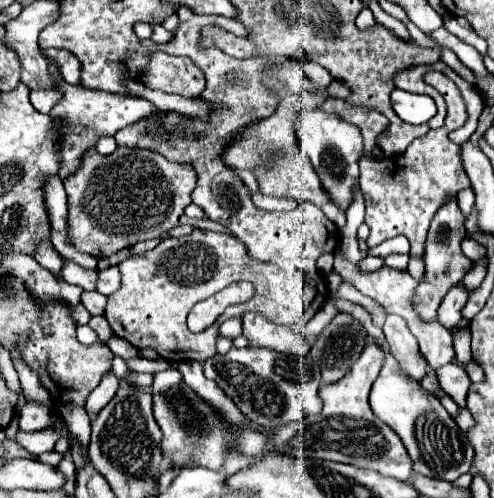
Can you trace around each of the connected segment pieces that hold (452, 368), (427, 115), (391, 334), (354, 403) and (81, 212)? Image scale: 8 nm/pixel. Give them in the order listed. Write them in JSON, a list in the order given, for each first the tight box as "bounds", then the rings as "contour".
[{"bounds":[438,364,470,408],"contour":[[[446,364],[442,370],[438,370],[438,380],[442,390],[460,406],[466,408],[466,394],[470,388],[470,378],[464,372],[464,368],[456,364]]]},{"bounds":[392,90,436,124],"contour":[[[406,90],[392,92],[392,108],[408,124],[424,124],[436,114],[436,102],[426,94],[412,94]]]},{"bounds":[384,314,426,378],"contour":[[[388,314],[384,322],[384,334],[388,340],[388,352],[394,354],[394,358],[398,358],[406,374],[410,374],[412,378],[424,378],[426,362],[422,362],[422,366],[420,362],[416,362],[416,358],[420,358],[420,350],[418,350],[418,342],[412,340],[412,332],[408,330],[406,320],[400,316]]]},{"bounds":[272,342,412,480],"contour":[[[374,342],[364,348],[360,358],[350,366],[344,378],[340,378],[334,384],[320,386],[320,398],[324,398],[324,418],[320,416],[308,416],[302,418],[302,422],[284,426],[282,430],[274,430],[272,444],[278,452],[294,454],[294,456],[312,456],[320,460],[334,460],[334,462],[346,462],[354,464],[358,468],[370,468],[384,476],[392,476],[398,480],[408,480],[412,476],[412,460],[402,444],[398,440],[398,434],[384,424],[382,420],[372,414],[368,404],[368,392],[378,376],[378,370],[382,366],[384,350],[378,348]]]},{"bounds":[64,146,230,256],"contour":[[[118,146],[110,156],[104,156],[96,150],[88,150],[82,158],[80,168],[64,180],[64,188],[68,194],[68,240],[76,250],[86,250],[92,256],[106,256],[122,250],[126,246],[134,246],[136,242],[150,238],[164,238],[170,228],[190,224],[196,228],[230,232],[226,226],[218,222],[206,220],[190,220],[184,214],[184,208],[190,204],[190,194],[196,186],[196,172],[190,164],[172,164],[162,154],[154,154],[140,148]]]}]

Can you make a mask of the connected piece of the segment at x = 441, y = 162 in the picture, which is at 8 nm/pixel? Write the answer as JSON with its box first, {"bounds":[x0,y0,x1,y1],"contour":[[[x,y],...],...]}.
{"bounds":[320,72,470,256],"contour":[[[426,72],[424,82],[428,82],[430,86],[438,88],[444,94],[444,100],[448,104],[446,122],[441,128],[431,129],[418,140],[414,140],[408,146],[408,150],[404,154],[400,154],[398,158],[374,160],[370,156],[370,150],[376,145],[374,137],[384,131],[389,124],[384,115],[372,112],[372,110],[352,108],[344,100],[328,100],[320,106],[326,112],[332,110],[332,112],[340,114],[342,118],[356,124],[362,130],[366,150],[364,150],[362,172],[360,172],[360,176],[362,176],[360,188],[364,192],[364,200],[366,200],[366,224],[370,226],[370,236],[368,236],[366,244],[370,248],[378,246],[380,242],[390,240],[398,234],[404,234],[410,240],[414,254],[422,256],[422,246],[426,242],[426,232],[428,232],[428,226],[430,226],[434,214],[442,206],[446,206],[450,202],[450,198],[454,198],[454,192],[460,192],[470,186],[470,180],[466,178],[466,172],[462,166],[462,156],[460,156],[462,150],[460,150],[460,146],[450,142],[448,137],[454,128],[458,128],[460,124],[464,124],[468,120],[466,104],[460,98],[460,90],[442,72]]]}

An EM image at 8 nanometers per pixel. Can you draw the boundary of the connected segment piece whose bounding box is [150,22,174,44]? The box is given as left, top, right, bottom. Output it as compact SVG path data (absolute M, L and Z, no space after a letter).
M156 22L156 24L150 24L150 26L152 26L152 30L154 30L154 32L152 32L152 38L150 38L152 42L162 44L162 42L170 42L170 40L172 40L172 36L174 36L174 34L172 34L172 32L168 32L168 30L164 30L158 22Z

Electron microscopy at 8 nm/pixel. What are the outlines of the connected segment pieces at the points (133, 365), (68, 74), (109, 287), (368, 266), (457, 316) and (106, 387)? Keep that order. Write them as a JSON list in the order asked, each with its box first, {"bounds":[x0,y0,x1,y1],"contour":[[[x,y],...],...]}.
[{"bounds":[126,356,172,372],"contour":[[[136,356],[136,358],[130,358],[126,360],[128,364],[128,370],[132,372],[162,372],[166,368],[170,368],[172,364],[166,362],[164,358],[156,358],[156,360],[146,360],[142,356]]]},{"bounds":[42,50,82,84],"contour":[[[42,50],[42,54],[46,58],[52,58],[58,62],[60,66],[60,74],[68,84],[78,84],[80,82],[80,74],[82,74],[82,66],[78,62],[78,58],[74,54],[70,54],[68,50]]]},{"bounds":[96,266,120,296],"contour":[[[108,266],[104,270],[98,270],[98,280],[96,280],[96,290],[104,296],[110,296],[114,290],[118,290],[120,284],[120,272],[116,266]]]},{"bounds":[358,256,384,272],"contour":[[[366,256],[364,260],[358,262],[358,266],[360,266],[362,272],[374,272],[374,270],[380,270],[382,264],[384,264],[384,258],[380,258],[380,256]]]},{"bounds":[438,286,468,330],"contour":[[[460,286],[450,290],[450,294],[446,294],[446,298],[442,300],[442,306],[438,308],[438,322],[442,326],[446,326],[448,330],[452,330],[460,320],[462,320],[462,308],[468,302],[468,292],[462,290]]]},{"bounds":[84,372,118,418],"contour":[[[106,372],[104,378],[102,378],[102,382],[98,384],[98,388],[86,400],[84,408],[86,408],[88,416],[90,418],[98,416],[98,412],[112,400],[112,396],[116,394],[116,390],[118,390],[118,378],[112,372]]]}]

